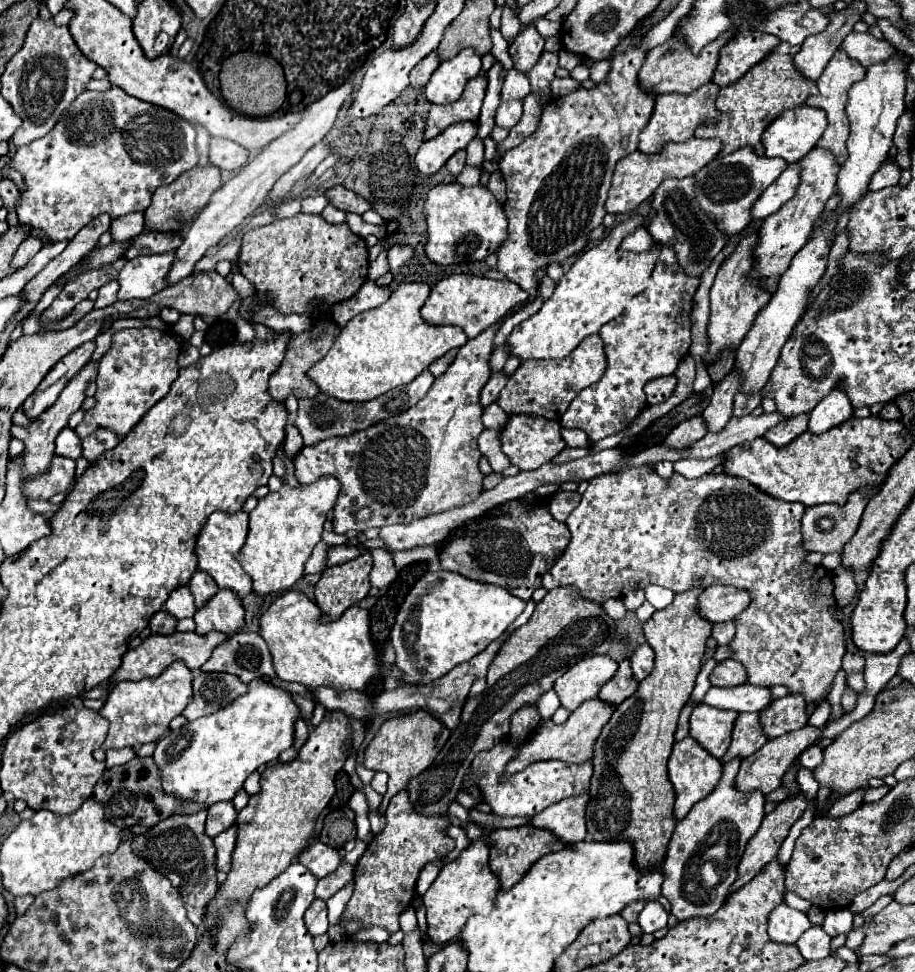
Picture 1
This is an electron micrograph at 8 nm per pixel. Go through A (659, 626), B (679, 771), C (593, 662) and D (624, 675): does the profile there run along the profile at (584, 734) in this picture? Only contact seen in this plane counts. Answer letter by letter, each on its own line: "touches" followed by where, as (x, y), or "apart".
A: touches (599, 734)
B: apart
C: touches (583, 702)
D: touches (606, 702)

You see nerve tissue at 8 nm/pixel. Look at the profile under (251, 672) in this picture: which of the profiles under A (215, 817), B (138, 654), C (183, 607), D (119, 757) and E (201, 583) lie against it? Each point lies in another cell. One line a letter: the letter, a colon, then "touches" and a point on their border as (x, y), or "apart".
A: apart
B: touches (212, 651)
C: apart
D: apart
E: apart

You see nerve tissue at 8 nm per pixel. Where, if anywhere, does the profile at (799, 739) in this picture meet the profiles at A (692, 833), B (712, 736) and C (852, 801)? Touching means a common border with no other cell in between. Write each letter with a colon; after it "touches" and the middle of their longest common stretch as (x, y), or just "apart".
A: touches (742, 791)
B: apart
C: apart

